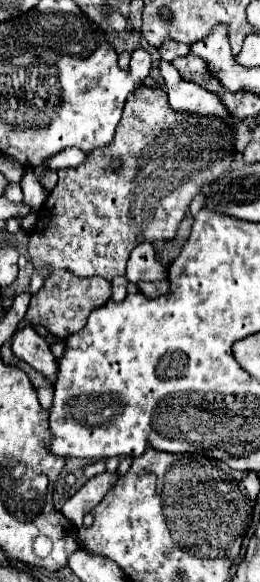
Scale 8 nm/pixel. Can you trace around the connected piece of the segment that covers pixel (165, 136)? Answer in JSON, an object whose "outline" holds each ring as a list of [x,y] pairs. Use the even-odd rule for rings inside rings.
{"outline":[[[140,86],[126,100],[112,144],[90,152],[88,160],[76,168],[58,170],[58,184],[42,204],[28,242],[30,262],[36,270],[50,266],[50,270],[68,270],[76,276],[102,276],[106,280],[122,276],[126,272],[128,256],[136,244],[144,240],[156,242],[160,238],[174,238],[192,198],[204,184],[210,184],[224,174],[234,156],[236,150],[232,134],[220,120],[198,120],[194,116],[174,112],[164,90]],[[116,160],[120,160],[118,170],[112,168],[112,162]]]}

